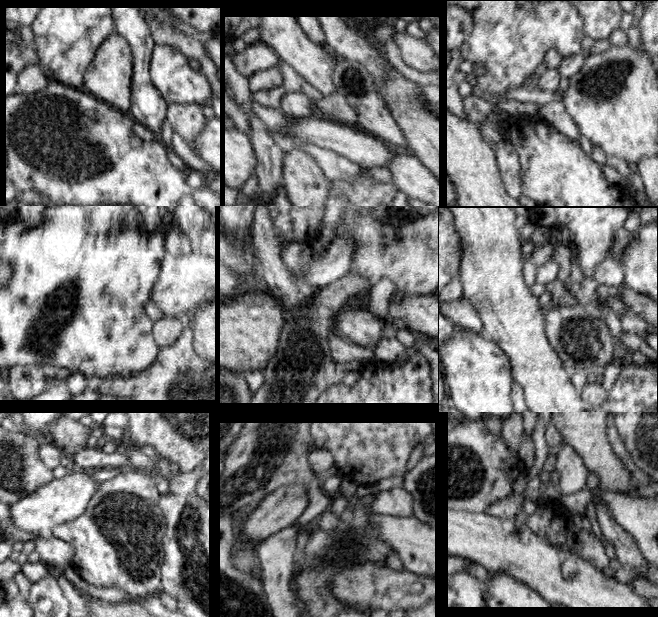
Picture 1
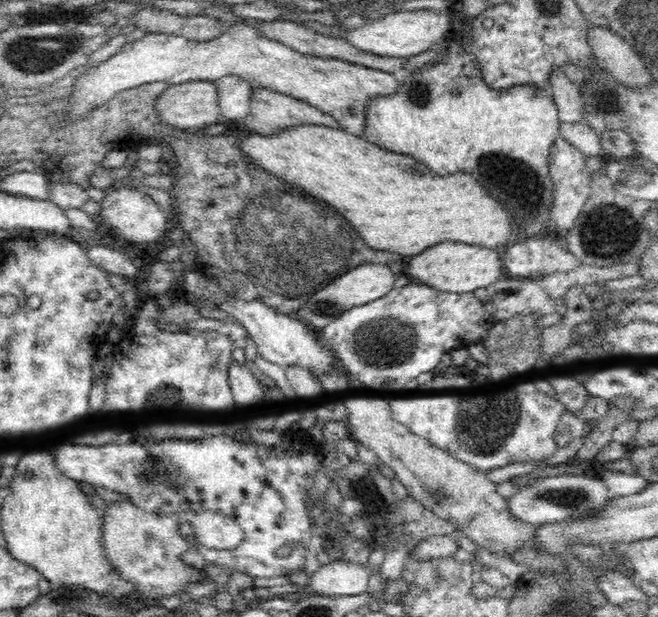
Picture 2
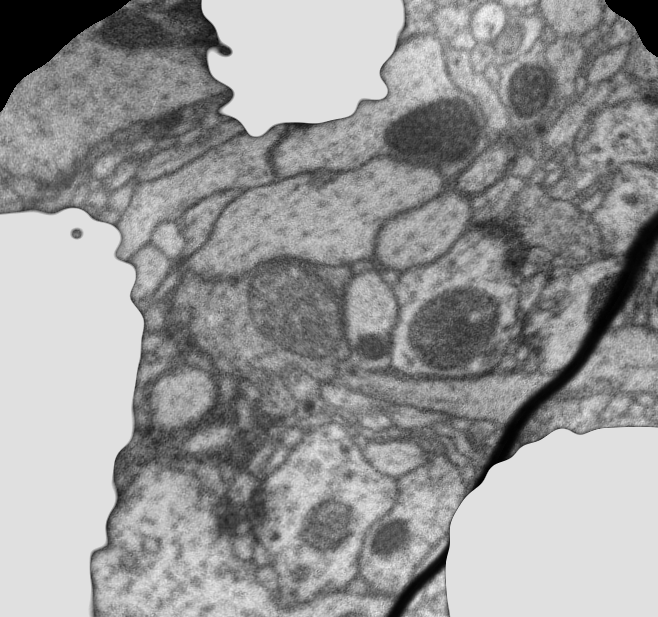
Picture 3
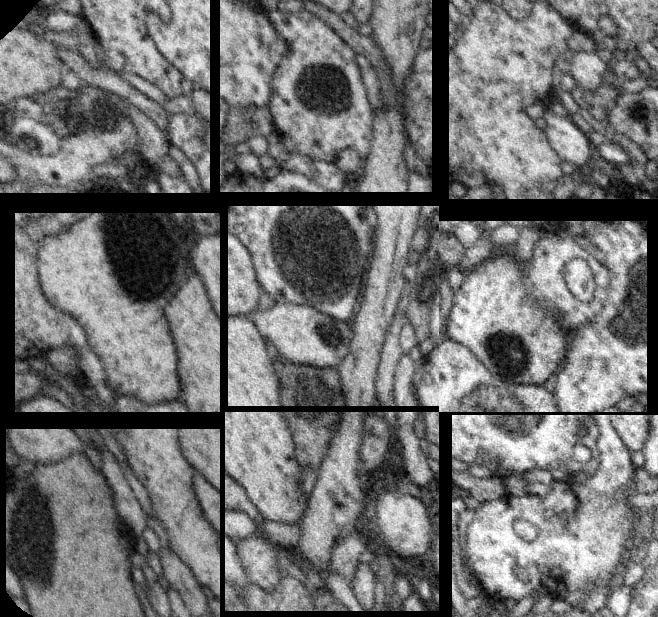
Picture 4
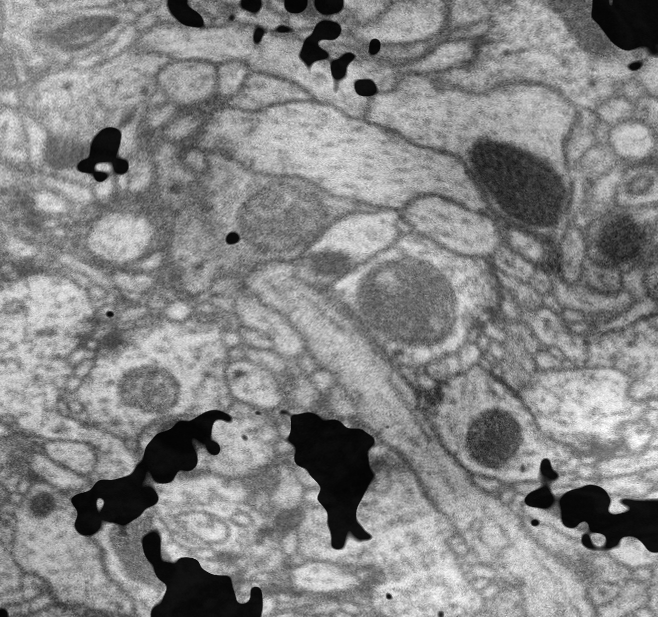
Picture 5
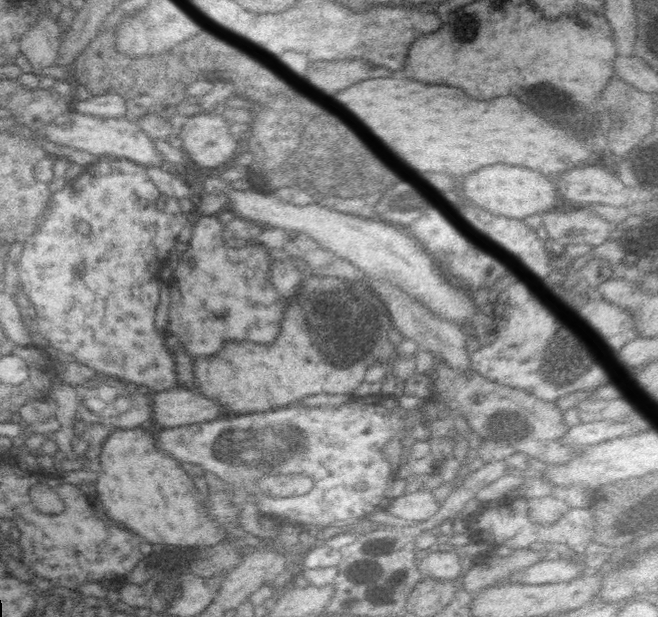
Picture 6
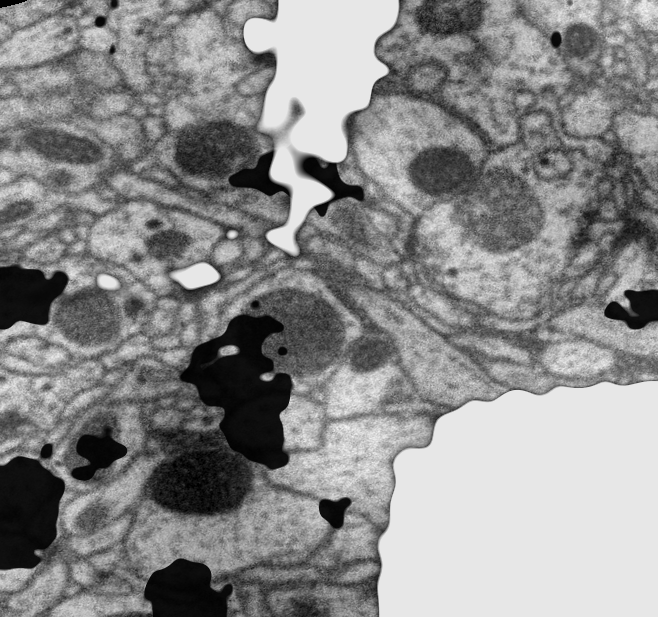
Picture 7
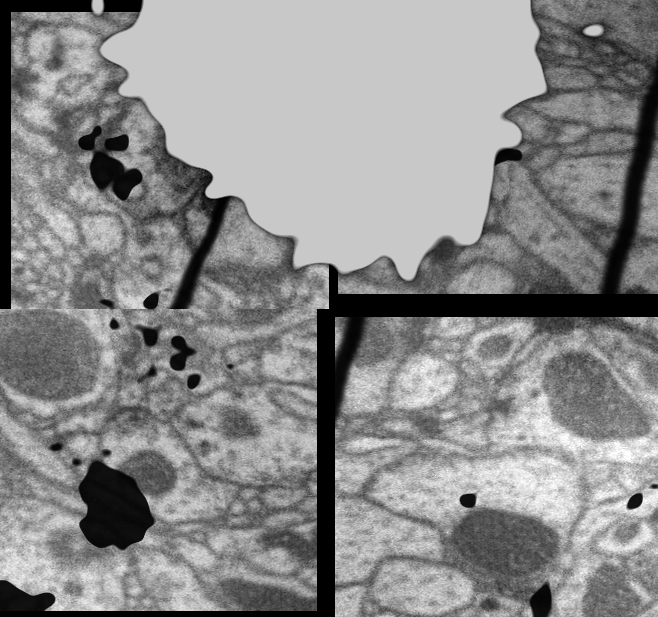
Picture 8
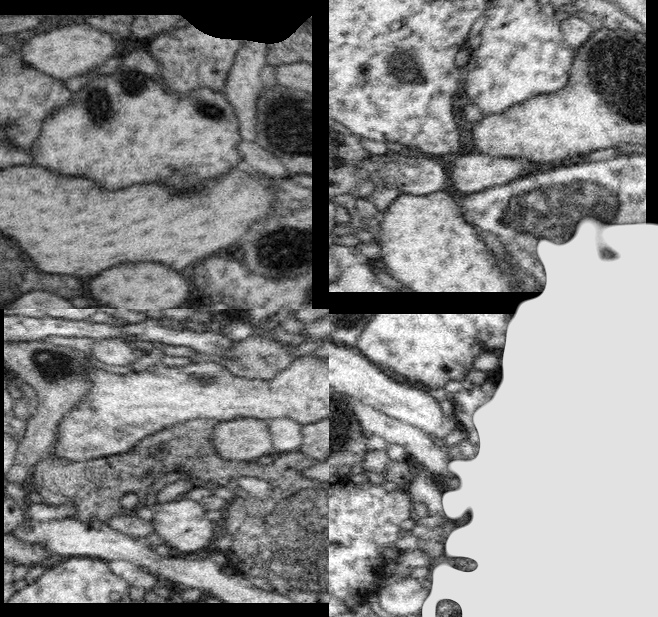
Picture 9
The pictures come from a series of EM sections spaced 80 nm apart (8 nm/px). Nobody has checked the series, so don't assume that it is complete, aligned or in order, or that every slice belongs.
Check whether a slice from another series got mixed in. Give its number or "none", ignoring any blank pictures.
1

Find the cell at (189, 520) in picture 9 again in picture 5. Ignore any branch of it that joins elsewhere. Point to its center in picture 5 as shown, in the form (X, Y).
(121, 237)

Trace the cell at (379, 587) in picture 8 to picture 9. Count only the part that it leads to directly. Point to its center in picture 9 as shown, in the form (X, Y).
(140, 288)

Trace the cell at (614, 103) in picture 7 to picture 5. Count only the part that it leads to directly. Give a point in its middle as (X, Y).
(77, 456)

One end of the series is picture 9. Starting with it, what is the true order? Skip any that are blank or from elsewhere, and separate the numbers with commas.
9, 6, 2, 3, 5, 4, 8, 7

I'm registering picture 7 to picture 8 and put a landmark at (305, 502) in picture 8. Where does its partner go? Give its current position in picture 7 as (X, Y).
(14, 249)

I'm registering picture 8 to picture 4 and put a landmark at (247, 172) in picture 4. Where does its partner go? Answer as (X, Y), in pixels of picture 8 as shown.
(131, 358)

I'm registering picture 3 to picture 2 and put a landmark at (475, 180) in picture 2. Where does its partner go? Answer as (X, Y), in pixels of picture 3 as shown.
(388, 149)

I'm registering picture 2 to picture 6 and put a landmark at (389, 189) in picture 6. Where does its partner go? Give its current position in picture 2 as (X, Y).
(314, 294)

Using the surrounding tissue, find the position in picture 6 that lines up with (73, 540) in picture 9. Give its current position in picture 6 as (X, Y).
(110, 138)

